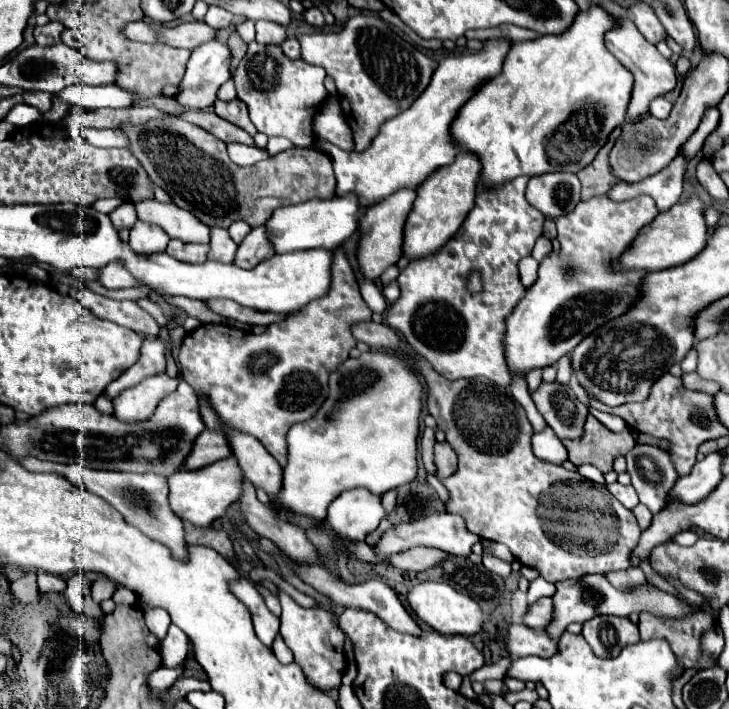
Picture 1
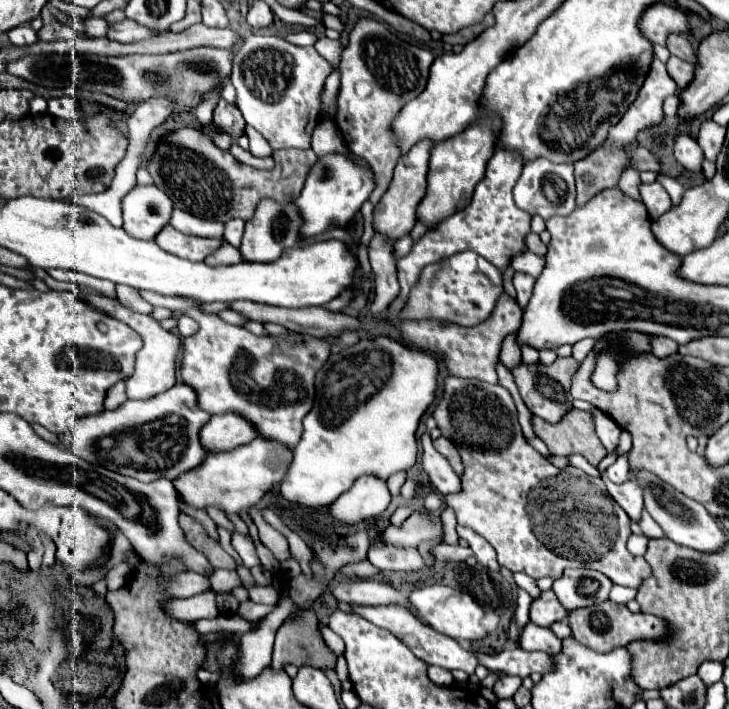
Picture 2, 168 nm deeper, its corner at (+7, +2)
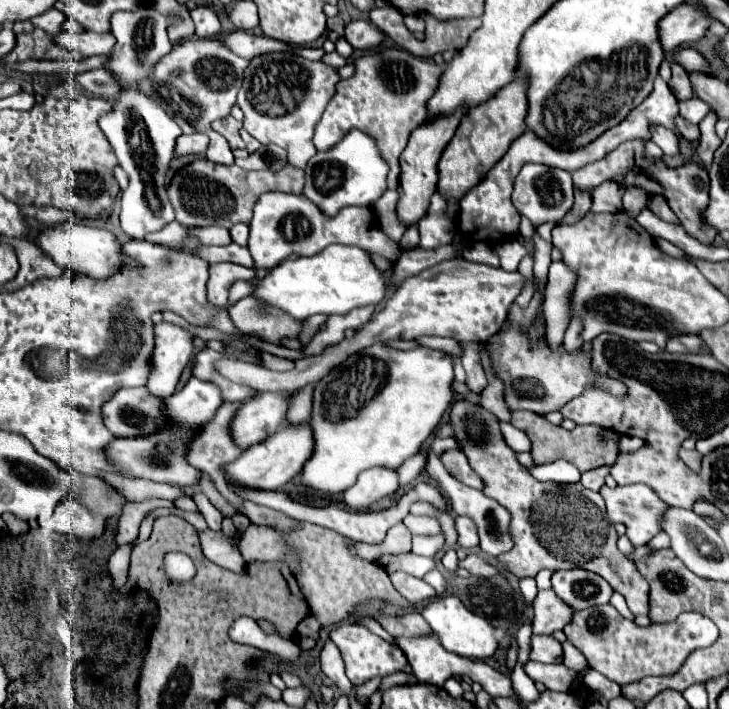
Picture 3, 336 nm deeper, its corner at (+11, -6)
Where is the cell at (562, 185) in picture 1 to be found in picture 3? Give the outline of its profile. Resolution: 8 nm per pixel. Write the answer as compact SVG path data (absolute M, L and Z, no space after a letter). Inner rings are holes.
M539 163L523 165L521 173L515 179L513 205L523 217L527 217L533 223L533 227L539 227L543 223L559 223L573 205L573 179L571 179L571 173L563 171L563 169L539 165Z

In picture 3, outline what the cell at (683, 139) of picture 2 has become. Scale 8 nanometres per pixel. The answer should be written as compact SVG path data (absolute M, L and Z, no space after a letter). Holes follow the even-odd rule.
M657 127L657 129L653 129L653 137L651 137L651 139L663 149L665 155L681 155L677 135L675 135L671 129Z

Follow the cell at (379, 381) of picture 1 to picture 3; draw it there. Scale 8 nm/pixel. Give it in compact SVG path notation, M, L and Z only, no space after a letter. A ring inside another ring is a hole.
M375 343L347 357L341 365L333 367L313 391L311 429L315 447L301 471L301 485L319 495L339 495L355 485L363 469L385 467L397 471L409 457L417 455L421 443L433 433L445 409L451 403L453 381L451 357L443 351L417 347L413 351L399 351L385 343Z

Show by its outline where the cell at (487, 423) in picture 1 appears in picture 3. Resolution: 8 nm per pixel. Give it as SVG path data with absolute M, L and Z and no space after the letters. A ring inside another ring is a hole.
M459 399L451 405L449 425L453 427L453 437L459 449L469 459L471 469L483 479L483 495L495 499L501 507L511 513L509 533L513 547L507 553L497 555L495 559L517 579L535 577L541 569L559 571L559 569L585 569L601 575L613 591L621 593L633 615L647 615L647 593L649 585L645 577L637 571L635 563L629 561L617 549L617 531L607 521L607 533L577 531L577 527L563 525L559 517L581 515L581 517L605 517L605 513L589 499L585 499L587 489L581 483L555 483L535 479L527 467L517 459L517 453L509 449L503 439L499 419L487 411L479 401Z

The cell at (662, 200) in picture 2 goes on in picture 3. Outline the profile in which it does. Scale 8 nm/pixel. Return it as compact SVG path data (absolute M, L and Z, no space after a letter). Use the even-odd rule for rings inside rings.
M651 195L649 201L647 201L647 207L649 207L659 219L663 219L663 221L669 221L669 223L675 223L675 221L677 221L675 213L669 209L667 201L663 201L661 195Z

